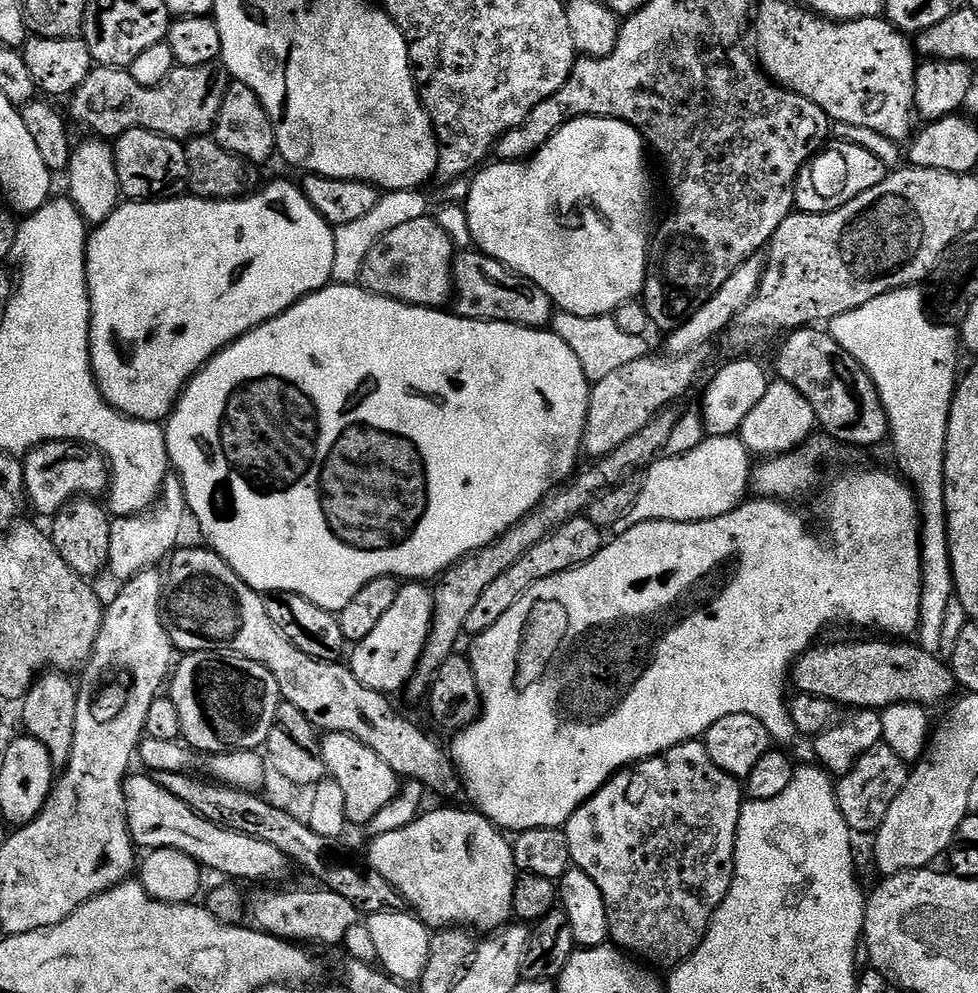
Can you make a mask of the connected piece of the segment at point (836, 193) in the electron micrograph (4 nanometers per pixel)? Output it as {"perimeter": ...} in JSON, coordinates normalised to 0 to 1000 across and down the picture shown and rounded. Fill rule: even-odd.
{"perimeter":[[[850,145],[835,152],[814,180],[814,209],[819,213],[857,211],[865,207],[865,203],[873,203],[877,195],[885,195],[885,191],[898,187],[905,179],[906,168],[890,150],[879,145]]]}

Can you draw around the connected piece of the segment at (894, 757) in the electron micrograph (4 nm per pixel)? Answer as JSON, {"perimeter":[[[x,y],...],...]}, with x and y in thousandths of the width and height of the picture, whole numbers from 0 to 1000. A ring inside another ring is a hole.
{"perimeter":[[[907,751],[891,753],[869,775],[869,779],[858,782],[854,791],[855,807],[861,816],[861,824],[865,824],[868,834],[872,839],[888,838],[895,840],[906,828],[906,820],[910,820],[910,811],[914,804],[922,800],[922,792],[928,787],[929,770],[914,755]]]}

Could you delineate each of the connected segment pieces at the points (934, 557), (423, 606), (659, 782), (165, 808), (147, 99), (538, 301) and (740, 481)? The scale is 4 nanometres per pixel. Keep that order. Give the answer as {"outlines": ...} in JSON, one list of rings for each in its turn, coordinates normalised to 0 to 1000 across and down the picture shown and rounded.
{"outlines":[[[[940,289],[919,290],[913,294],[902,296],[898,300],[894,300],[890,304],[885,304],[885,308],[877,308],[877,312],[869,312],[865,316],[861,316],[857,320],[853,320],[849,324],[849,333],[851,338],[857,344],[857,348],[861,348],[861,352],[865,352],[865,356],[869,356],[874,361],[882,371],[890,377],[890,381],[894,385],[894,389],[898,393],[898,397],[902,401],[902,409],[906,413],[906,421],[908,422],[908,434],[910,436],[910,447],[916,450],[916,455],[920,458],[920,471],[918,475],[921,480],[930,488],[934,495],[937,496],[937,508],[941,512],[941,569],[943,570],[943,606],[941,607],[941,630],[939,633],[940,652],[945,653],[949,657],[960,658],[963,651],[963,629],[967,622],[967,610],[971,610],[971,606],[978,599],[978,591],[975,590],[975,578],[973,577],[973,563],[971,562],[971,542],[969,541],[969,519],[967,518],[967,437],[969,436],[969,422],[971,421],[971,413],[973,412],[973,402],[978,400],[978,388],[980,386],[980,375],[978,379],[978,358],[984,354],[984,342],[980,337],[976,329],[954,324],[945,315],[945,306],[947,310],[947,298],[941,295]]],[[[417,586],[407,594],[407,602],[395,614],[395,619],[387,626],[377,640],[359,654],[358,672],[362,683],[383,697],[402,699],[416,694],[417,684],[425,677],[431,663],[431,655],[442,633],[444,602],[442,592],[434,586]]],[[[704,747],[689,751],[674,761],[667,761],[664,765],[654,765],[651,769],[643,769],[641,773],[634,774],[581,825],[581,829],[577,831],[576,835],[583,848],[583,864],[587,873],[603,880],[603,884],[611,892],[611,896],[616,896],[616,908],[620,908],[620,920],[622,921],[622,942],[629,954],[647,965],[653,965],[655,968],[664,967],[664,969],[658,968],[664,972],[676,971],[680,977],[690,975],[692,971],[703,967],[706,961],[710,961],[710,957],[714,957],[718,945],[722,945],[724,940],[728,920],[734,916],[734,912],[742,904],[748,891],[748,885],[753,882],[755,824],[762,809],[763,802],[759,797],[758,787],[752,781],[742,779],[734,771],[730,771],[719,748]]],[[[132,780],[127,788],[127,807],[135,849],[140,855],[177,854],[198,864],[206,875],[218,874],[237,888],[278,886],[297,873],[294,862],[281,851],[212,827],[173,796],[167,795],[154,780]]],[[[225,62],[197,68],[181,66],[160,89],[137,83],[134,72],[98,66],[72,98],[74,117],[80,124],[95,129],[102,139],[124,137],[131,129],[148,129],[191,143],[212,138],[220,130],[234,84],[233,70]]],[[[474,252],[467,257],[462,268],[462,284],[464,287],[465,317],[475,318],[479,322],[508,322],[514,326],[529,326],[535,330],[559,331],[566,317],[564,301],[546,284],[531,278],[513,264],[501,260],[490,252]]],[[[756,438],[725,439],[706,457],[672,461],[657,476],[658,483],[653,484],[652,506],[631,526],[629,535],[636,537],[656,526],[710,526],[749,516],[766,498],[770,470]]]]}

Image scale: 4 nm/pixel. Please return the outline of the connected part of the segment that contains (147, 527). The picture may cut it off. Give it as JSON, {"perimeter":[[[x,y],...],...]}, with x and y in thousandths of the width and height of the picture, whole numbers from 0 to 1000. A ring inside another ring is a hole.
{"perimeter":[[[173,477],[164,490],[163,504],[151,515],[144,516],[142,520],[120,520],[115,524],[109,575],[115,576],[116,582],[122,586],[130,586],[150,572],[160,572],[163,564],[171,565],[185,547],[183,544],[188,536],[188,523],[191,525],[193,520],[186,485],[183,479]]]}

